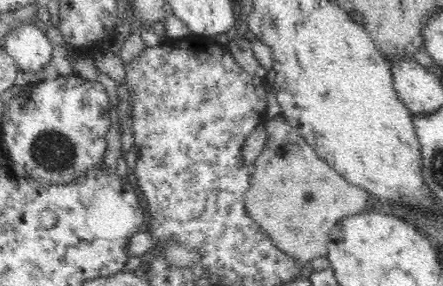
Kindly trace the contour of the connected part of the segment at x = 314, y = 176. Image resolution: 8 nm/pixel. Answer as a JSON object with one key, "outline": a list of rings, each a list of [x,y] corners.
{"outline":[[[281,114],[265,120],[264,126],[267,142],[251,168],[246,212],[280,250],[304,264],[310,263],[318,256],[326,256],[329,230],[337,223],[336,218],[360,214],[368,194],[338,176]]]}

